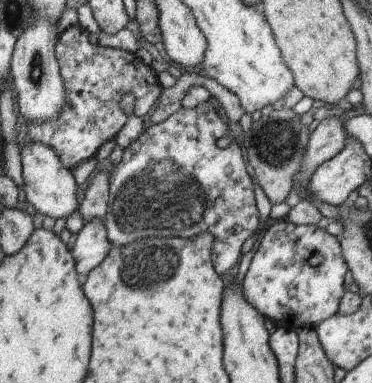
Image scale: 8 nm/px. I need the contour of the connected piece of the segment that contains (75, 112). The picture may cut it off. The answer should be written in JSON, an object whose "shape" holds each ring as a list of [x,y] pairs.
{"shape":[[[75,23],[56,36],[54,57],[57,61],[58,73],[64,88],[62,110],[59,109],[54,117],[36,123],[26,124],[25,118],[21,120],[26,128],[27,137],[30,138],[29,142],[39,141],[49,145],[67,168],[73,168],[82,160],[93,157],[93,154],[97,152],[97,148],[106,140],[113,139],[115,133],[125,124],[126,114],[119,107],[119,97],[123,92],[132,92],[134,94],[133,113],[145,118],[144,114],[149,112],[151,106],[156,103],[163,89],[157,83],[154,71],[142,63],[133,53],[117,48],[103,47],[99,43],[91,44],[87,39],[87,35],[87,30]]]}

